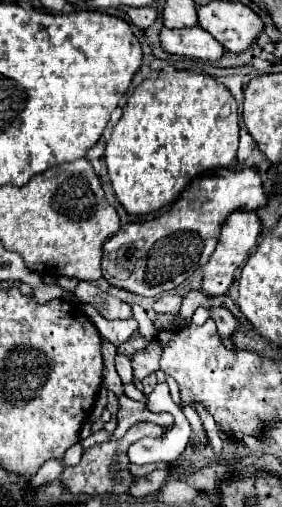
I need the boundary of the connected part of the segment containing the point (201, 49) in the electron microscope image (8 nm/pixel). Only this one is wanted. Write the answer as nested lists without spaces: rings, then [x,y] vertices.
[[[163,27],[161,45],[167,53],[205,61],[217,61],[227,53],[225,47],[221,47],[221,43],[217,43],[217,39],[213,39],[201,27],[183,27],[183,29]]]

